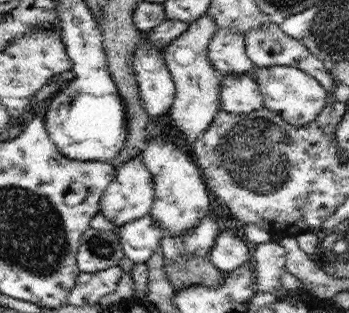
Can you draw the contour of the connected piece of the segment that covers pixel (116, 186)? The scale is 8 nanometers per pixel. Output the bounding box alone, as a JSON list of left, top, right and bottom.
[99,157,153,229]

